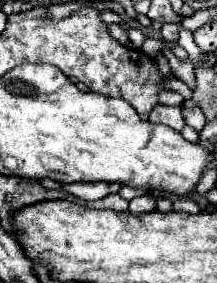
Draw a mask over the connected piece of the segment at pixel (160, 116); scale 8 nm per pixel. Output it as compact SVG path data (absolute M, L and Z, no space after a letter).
M156 105L156 109L152 111L152 117L150 117L150 123L162 123L162 125L168 125L176 131L182 131L182 127L184 127L182 109L168 107L168 105Z

